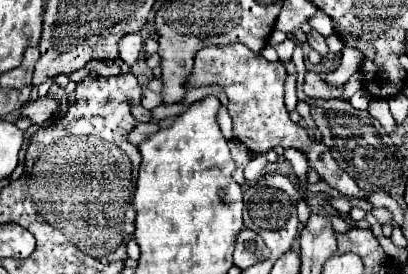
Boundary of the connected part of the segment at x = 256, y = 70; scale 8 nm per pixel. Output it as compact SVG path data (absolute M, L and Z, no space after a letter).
M227 44L227 46L205 46L197 52L195 70L185 80L185 88L199 88L203 84L221 84L225 86L225 94L229 98L229 116L233 118L233 138L245 144L245 148L253 154L265 154L275 146L291 146L295 150L303 150L309 154L309 164L317 170L317 174L335 190L347 194L365 198L367 192L363 192L355 180L343 172L335 158L331 156L329 148L325 144L315 142L309 138L307 130L299 124L295 124L289 118L289 112L283 104L283 90L285 90L285 66L277 62L267 62L261 54L249 52L243 44Z

